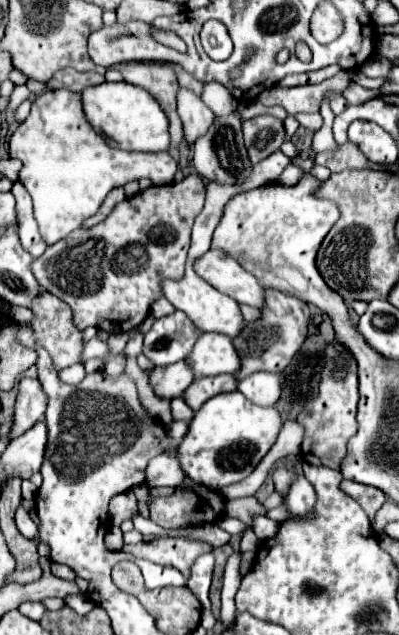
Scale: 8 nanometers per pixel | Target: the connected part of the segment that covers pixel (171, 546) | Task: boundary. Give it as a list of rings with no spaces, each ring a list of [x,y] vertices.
[[[166,537],[154,541],[143,540],[134,543],[134,545],[124,545],[120,551],[130,553],[138,559],[148,559],[148,561],[164,565],[164,567],[174,567],[184,577],[188,577],[198,555],[204,555],[210,549],[212,549],[210,545],[200,543],[200,541],[188,541],[188,539],[181,537]]]

